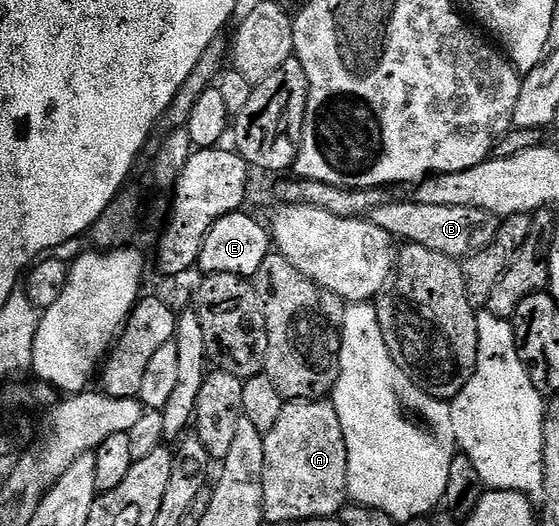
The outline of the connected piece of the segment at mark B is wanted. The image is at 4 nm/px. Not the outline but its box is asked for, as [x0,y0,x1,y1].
[370,198,501,258]

